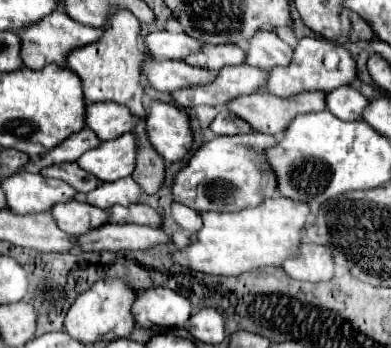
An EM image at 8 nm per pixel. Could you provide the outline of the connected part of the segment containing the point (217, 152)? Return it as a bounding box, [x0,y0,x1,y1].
[172,133,276,211]

